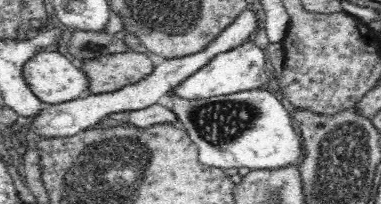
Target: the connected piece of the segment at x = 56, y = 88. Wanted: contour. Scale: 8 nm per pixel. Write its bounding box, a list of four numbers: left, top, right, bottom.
[25,51,91,105]

